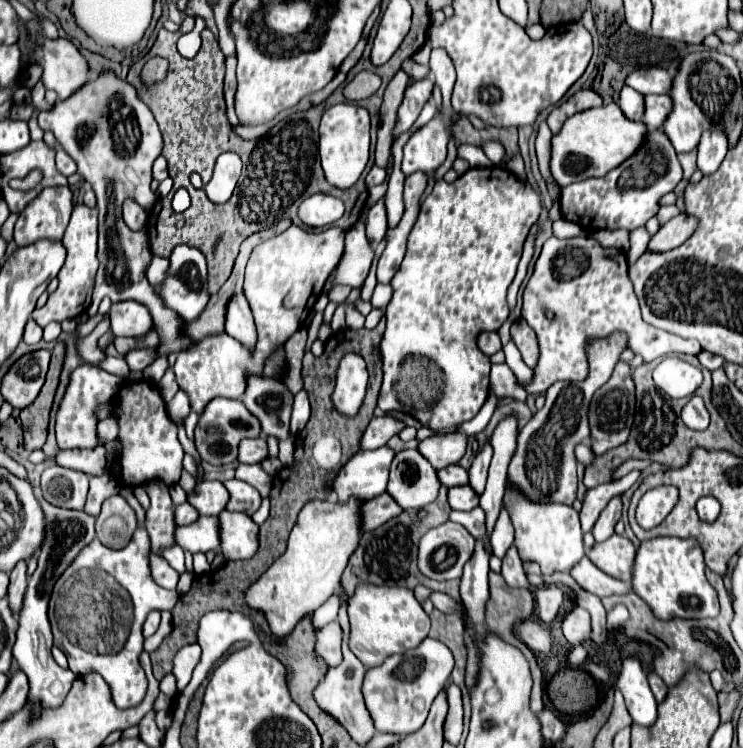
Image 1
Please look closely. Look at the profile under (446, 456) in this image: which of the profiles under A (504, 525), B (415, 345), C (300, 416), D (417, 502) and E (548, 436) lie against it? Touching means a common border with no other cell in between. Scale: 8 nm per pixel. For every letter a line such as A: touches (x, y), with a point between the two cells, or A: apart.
A: apart
B: touches (447, 432)
C: apart
D: touches (427, 459)
E: apart

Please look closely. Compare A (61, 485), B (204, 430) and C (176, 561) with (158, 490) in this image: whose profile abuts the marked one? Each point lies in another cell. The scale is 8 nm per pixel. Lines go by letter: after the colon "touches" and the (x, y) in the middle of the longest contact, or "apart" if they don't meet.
A: apart
B: apart
C: touches (167, 548)

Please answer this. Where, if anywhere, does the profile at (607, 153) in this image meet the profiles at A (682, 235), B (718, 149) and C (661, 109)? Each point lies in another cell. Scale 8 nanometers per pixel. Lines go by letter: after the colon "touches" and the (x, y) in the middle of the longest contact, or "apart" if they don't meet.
A: apart
B: apart
C: touches (646, 125)

